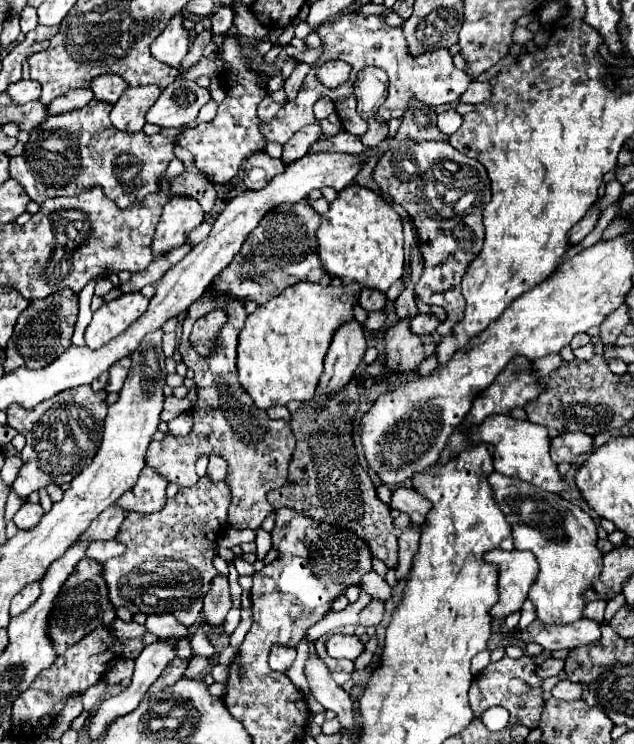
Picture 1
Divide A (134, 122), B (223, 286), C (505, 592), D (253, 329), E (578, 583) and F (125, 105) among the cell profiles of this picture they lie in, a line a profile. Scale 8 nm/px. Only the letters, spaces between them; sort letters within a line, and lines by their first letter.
A F
B
C
D
E

